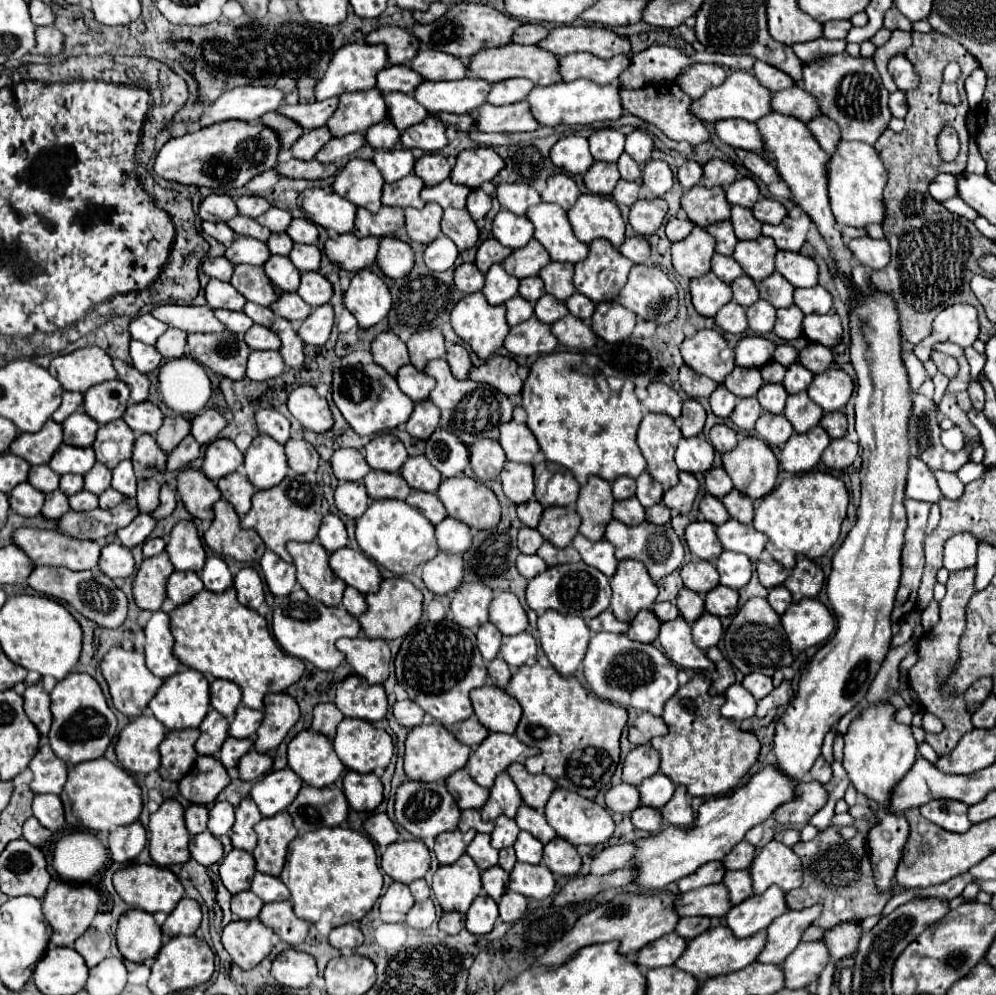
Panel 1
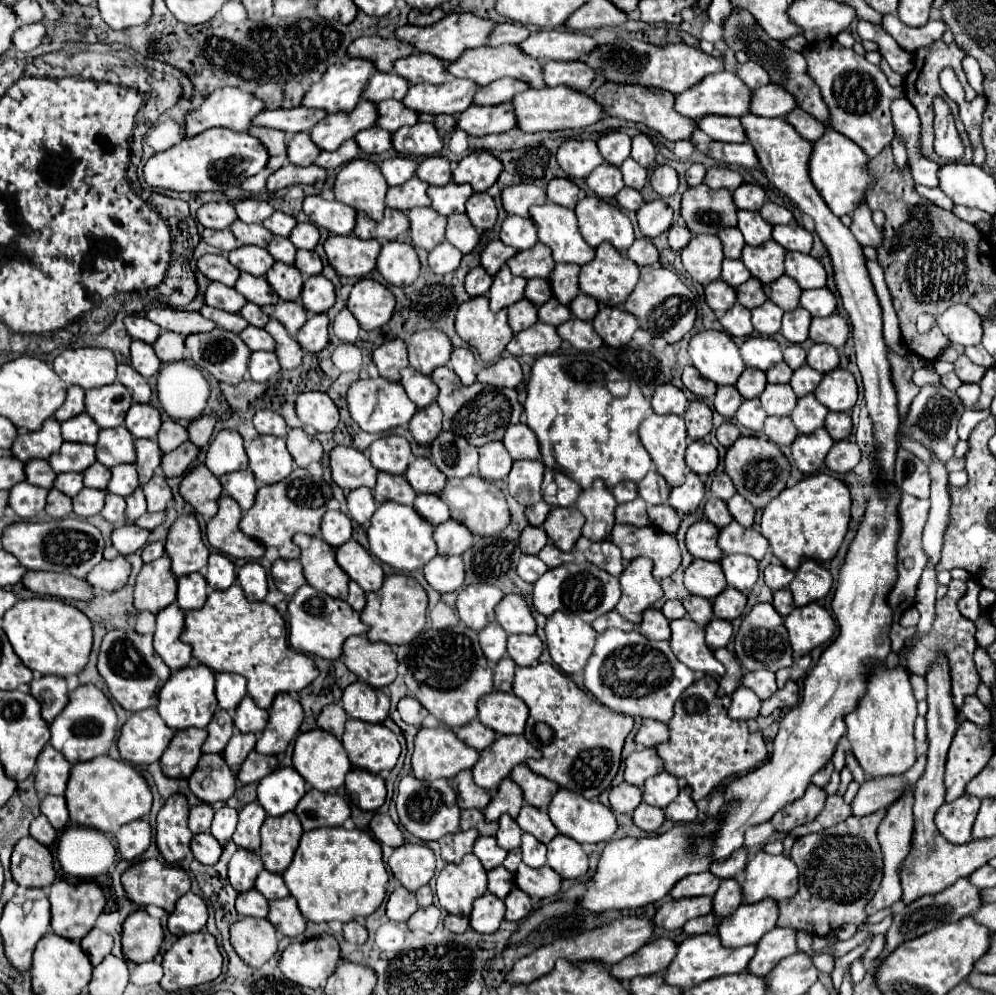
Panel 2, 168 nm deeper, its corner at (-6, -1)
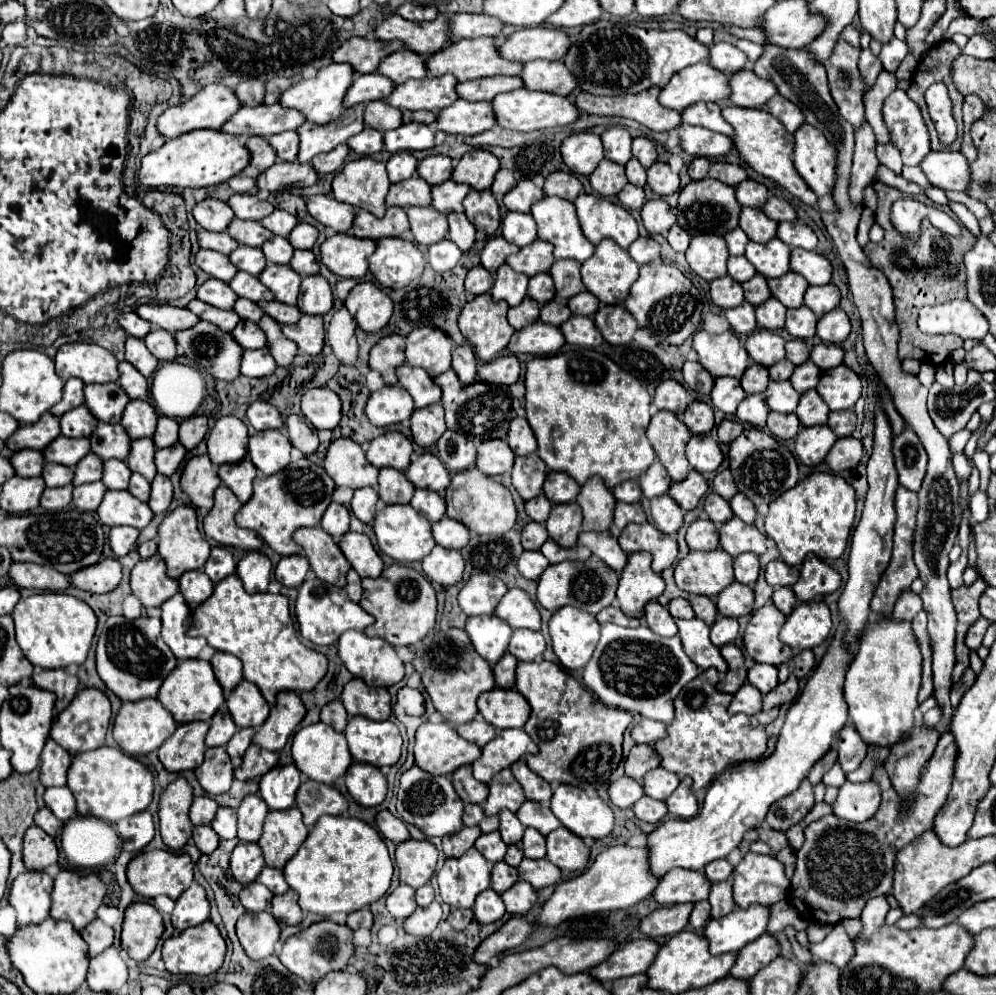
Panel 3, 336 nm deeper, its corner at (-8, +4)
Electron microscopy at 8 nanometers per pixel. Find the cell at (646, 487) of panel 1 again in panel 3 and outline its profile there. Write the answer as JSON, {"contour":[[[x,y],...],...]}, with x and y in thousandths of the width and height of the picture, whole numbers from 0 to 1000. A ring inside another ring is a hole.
{"contour":[[[659,462],[655,464],[655,468],[643,478],[643,490],[647,494],[649,501],[659,501],[671,494],[671,488],[675,486],[675,480],[671,478],[671,474],[667,472],[667,468]]]}

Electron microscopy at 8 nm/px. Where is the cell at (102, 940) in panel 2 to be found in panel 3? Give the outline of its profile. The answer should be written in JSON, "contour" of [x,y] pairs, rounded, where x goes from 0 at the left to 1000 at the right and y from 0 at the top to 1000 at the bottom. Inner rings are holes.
{"contour":[[[98,923],[92,925],[80,939],[82,939],[82,943],[88,949],[90,963],[94,963],[96,959],[100,959],[102,955],[106,955],[108,951],[112,951],[112,947],[114,947],[114,935],[110,931],[106,931]]]}

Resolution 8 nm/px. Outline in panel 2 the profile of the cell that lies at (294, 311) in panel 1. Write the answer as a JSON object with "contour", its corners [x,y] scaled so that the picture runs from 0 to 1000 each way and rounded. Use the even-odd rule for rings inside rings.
{"contour":[[[279,303],[275,307],[267,307],[263,309],[267,313],[267,317],[271,317],[273,321],[279,321],[281,325],[285,325],[285,329],[289,331],[289,335],[295,339],[301,329],[309,323],[309,313],[305,311],[305,307],[301,303]]]}

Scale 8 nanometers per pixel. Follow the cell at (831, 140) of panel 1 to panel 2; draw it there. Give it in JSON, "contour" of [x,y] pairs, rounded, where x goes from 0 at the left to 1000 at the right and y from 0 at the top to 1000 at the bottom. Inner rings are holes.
{"contour":[[[799,108],[799,110],[795,112],[795,116],[791,116],[789,120],[791,120],[791,124],[797,126],[797,130],[799,130],[805,138],[809,138],[811,142],[821,142],[821,140],[827,136],[827,130],[829,130],[827,124],[821,122],[817,116],[801,110],[801,108]]]}

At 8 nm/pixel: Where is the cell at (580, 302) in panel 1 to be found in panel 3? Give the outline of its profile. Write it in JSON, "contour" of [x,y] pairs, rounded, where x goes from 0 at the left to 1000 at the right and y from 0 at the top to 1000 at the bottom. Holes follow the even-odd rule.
{"contour":[[[584,291],[582,295],[574,297],[570,302],[570,310],[574,312],[574,316],[584,316],[584,318],[596,318],[600,312],[600,299],[588,291]]]}

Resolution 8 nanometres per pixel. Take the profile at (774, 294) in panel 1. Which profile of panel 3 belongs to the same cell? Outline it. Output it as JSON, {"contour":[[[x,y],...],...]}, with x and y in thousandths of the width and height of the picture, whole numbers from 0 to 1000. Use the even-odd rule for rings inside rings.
{"contour":[[[789,273],[785,279],[771,281],[773,293],[777,299],[781,299],[789,310],[803,310],[807,306],[807,293],[811,289],[811,283],[799,273]]]}

